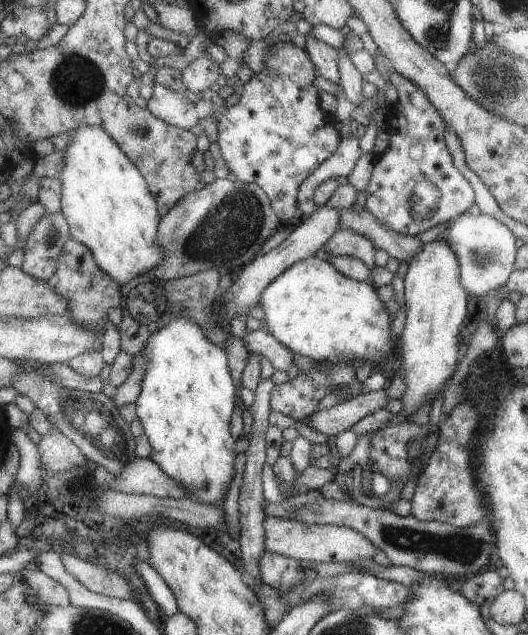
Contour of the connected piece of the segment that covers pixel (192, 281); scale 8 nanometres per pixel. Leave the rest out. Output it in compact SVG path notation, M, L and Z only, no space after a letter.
M204 269L190 276L168 280L148 280L146 275L141 274L135 280L120 286L123 295L119 303L122 309L122 321L118 323L117 328L120 333L120 352L110 365L107 385L117 387L127 380L134 367L135 356L146 343L146 339L174 317L190 317L192 321L198 322L203 327L212 342L215 342L216 345L226 345L228 335L222 331L212 316L214 295L216 295L219 279L219 273L216 270Z

